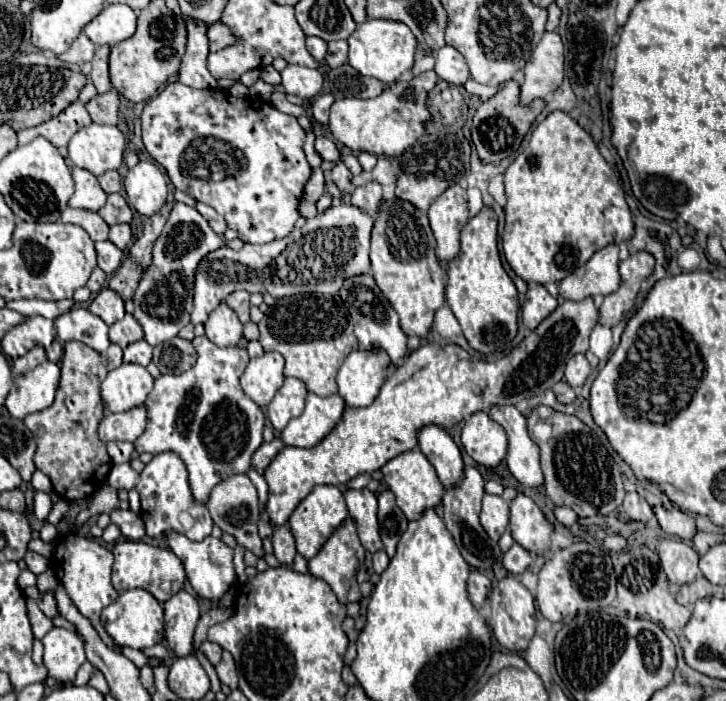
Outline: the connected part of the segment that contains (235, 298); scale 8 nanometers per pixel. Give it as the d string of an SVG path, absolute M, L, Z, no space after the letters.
M242 290L232 292L226 298L226 304L236 310L236 314L238 314L238 318L240 318L242 324L250 322L250 294L248 292L242 292Z

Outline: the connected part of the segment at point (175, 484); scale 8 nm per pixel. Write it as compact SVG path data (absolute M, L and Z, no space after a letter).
M174 452L156 454L140 472L136 490L140 492L140 504L142 504L140 516L146 524L146 534L150 538L160 538L160 534L166 530L178 530L186 534L190 540L204 540L212 532L214 522L210 518L210 512L206 504L194 500L188 484L186 464L180 460L178 454Z

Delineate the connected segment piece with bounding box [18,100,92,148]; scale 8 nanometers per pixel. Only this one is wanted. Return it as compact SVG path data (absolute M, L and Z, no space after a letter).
M76 100L74 104L70 104L64 112L60 112L56 118L34 126L34 128L26 128L18 132L18 144L28 144L30 140L34 140L36 136L44 136L48 138L56 148L64 148L68 144L68 140L72 138L74 132L78 132L82 126L90 124L92 118L86 112L84 104L80 100Z

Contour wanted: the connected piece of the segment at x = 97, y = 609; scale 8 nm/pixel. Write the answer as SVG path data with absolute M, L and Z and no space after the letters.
M68 534L64 538L64 546L66 548L60 548L54 554L54 558L52 558L52 562L56 566L54 570L56 570L56 576L58 576L60 584L66 588L70 600L80 610L80 614L84 614L92 622L94 630L100 634L100 638L104 640L104 644L110 646L110 648L114 648L114 650L118 650L118 646L114 644L114 640L106 634L106 630L100 624L100 612L102 612L102 608L108 606L108 604L112 604L118 598L118 592L114 590L112 582L110 582L110 572L112 572L112 562L114 562L112 552L108 548L104 548L102 544L98 544L96 540L84 538L84 536L78 536L78 534Z

